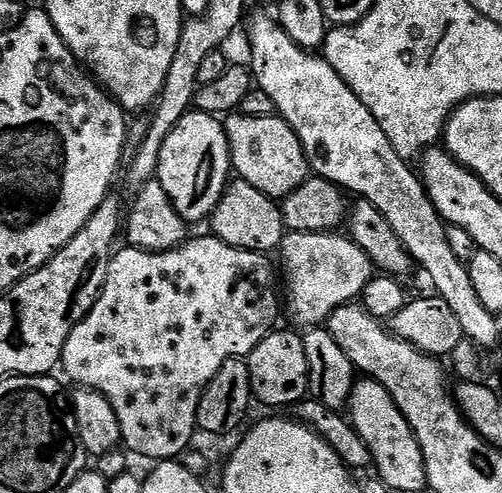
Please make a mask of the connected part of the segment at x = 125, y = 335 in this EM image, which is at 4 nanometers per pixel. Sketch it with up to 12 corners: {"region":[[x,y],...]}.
{"region":[[115,250],[60,371],[174,461],[275,330],[263,252]]}

